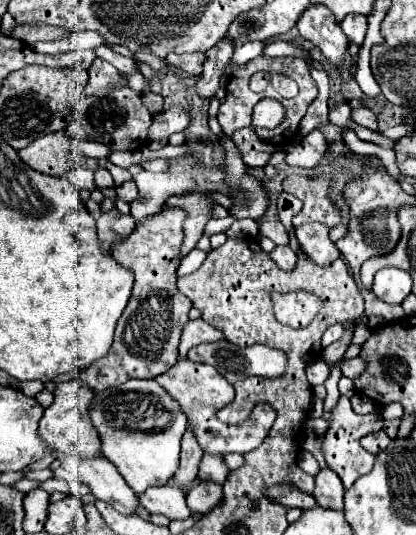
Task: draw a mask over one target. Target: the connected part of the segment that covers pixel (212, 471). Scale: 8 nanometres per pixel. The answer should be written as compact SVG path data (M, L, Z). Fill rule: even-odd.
M203 455L201 465L199 465L199 479L211 479L223 485L223 479L227 477L229 469L223 463L223 459L219 455Z

